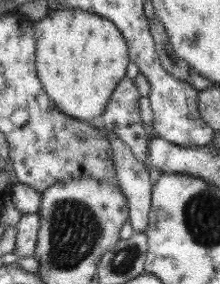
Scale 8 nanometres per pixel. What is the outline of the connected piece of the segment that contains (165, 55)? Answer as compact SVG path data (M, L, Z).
M154 18L151 26L149 23L149 27L149 33L154 42L155 54L161 68L175 80L187 81L189 73L193 73L193 70L187 66L185 61L173 54L173 50L171 50L171 45L169 44L169 37L165 34L164 27L156 18Z

